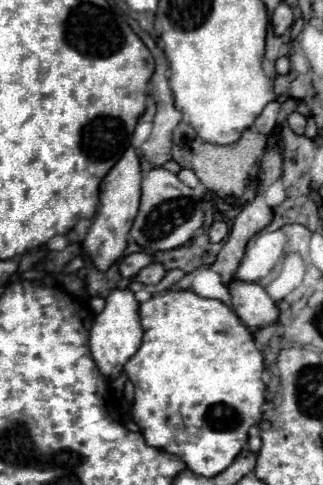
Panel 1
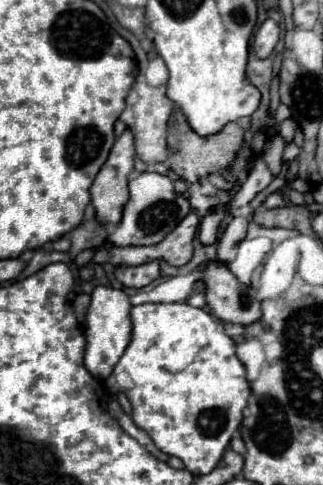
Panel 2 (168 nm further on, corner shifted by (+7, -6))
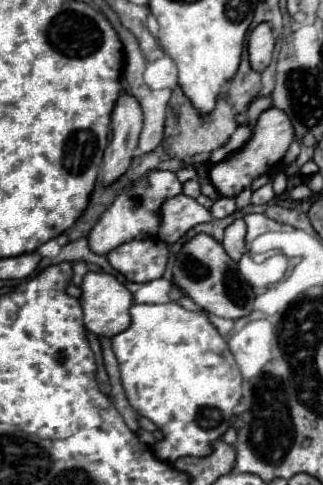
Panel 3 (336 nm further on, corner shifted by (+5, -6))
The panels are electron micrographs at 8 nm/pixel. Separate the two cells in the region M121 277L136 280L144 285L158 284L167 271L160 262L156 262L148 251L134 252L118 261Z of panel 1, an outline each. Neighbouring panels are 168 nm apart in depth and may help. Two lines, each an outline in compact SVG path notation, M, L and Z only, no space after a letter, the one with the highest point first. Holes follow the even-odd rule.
M139 251L123 256L118 261L121 277L133 280L140 269L149 266L152 261L155 261L155 259L152 253L148 253L148 251Z
M152 261L149 266L141 268L140 272L134 276L133 280L136 280L136 282L141 282L144 285L155 285L165 277L165 274L167 274L167 271L164 266L162 266L160 262Z

